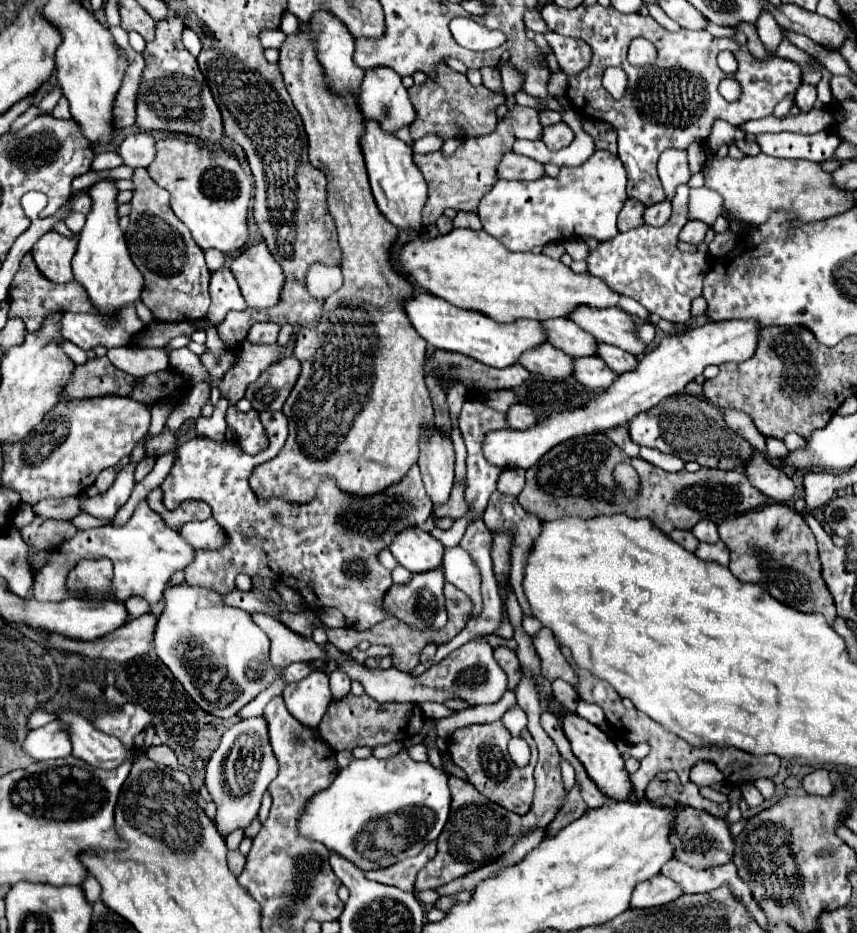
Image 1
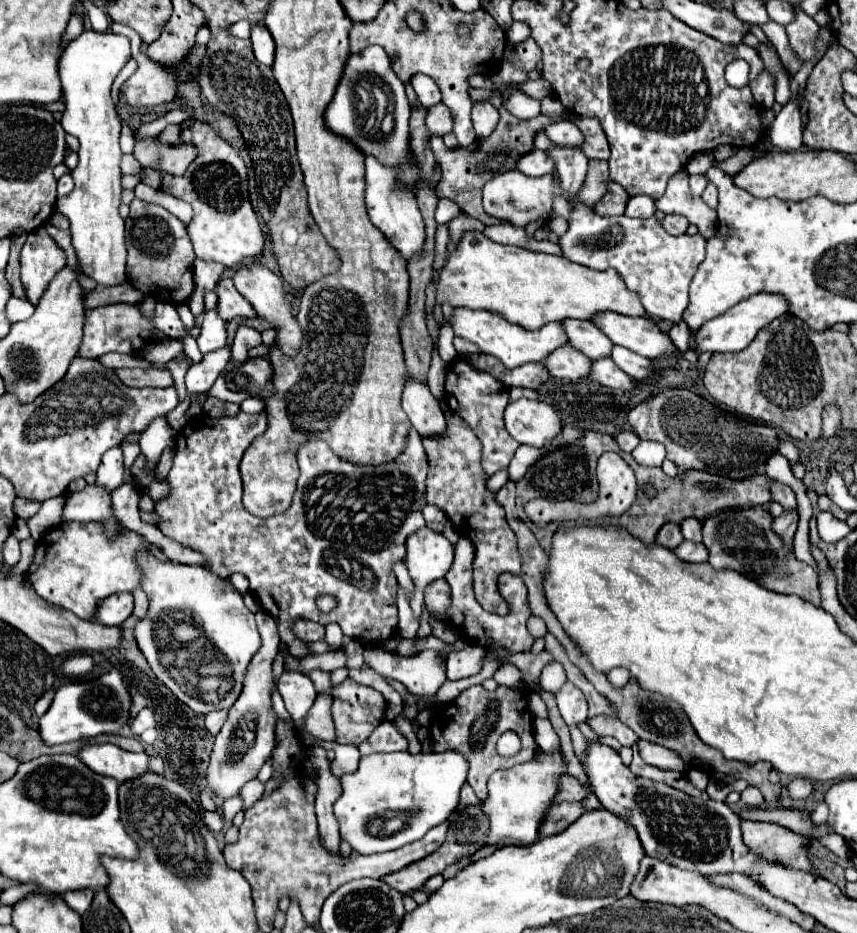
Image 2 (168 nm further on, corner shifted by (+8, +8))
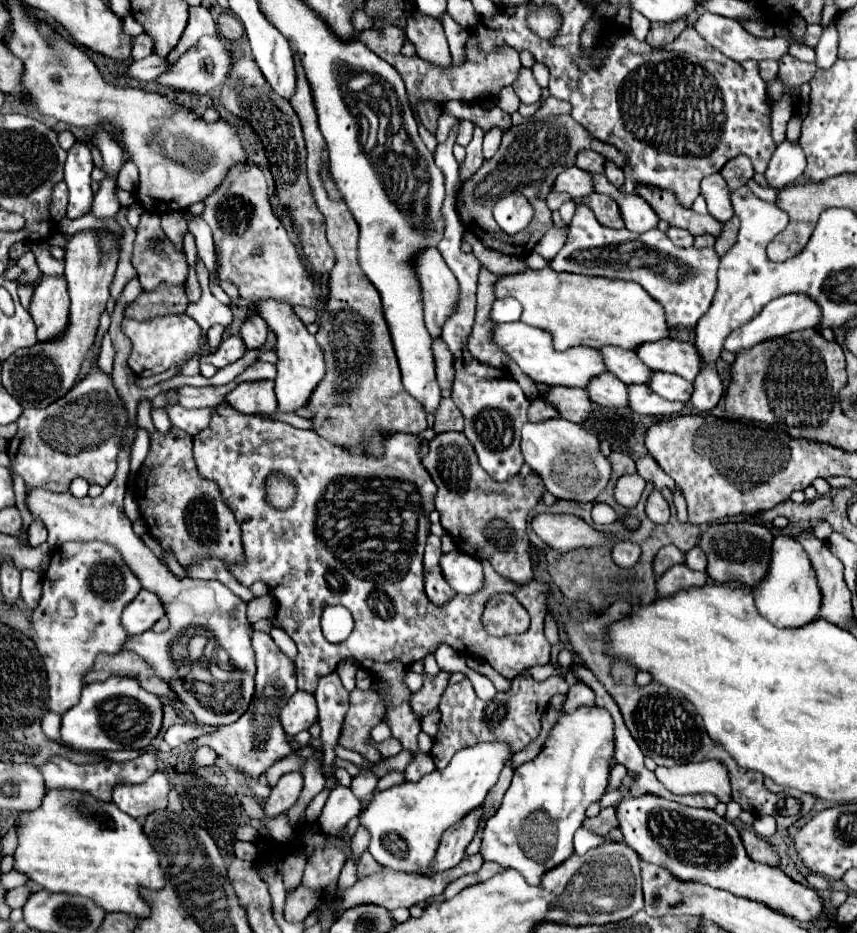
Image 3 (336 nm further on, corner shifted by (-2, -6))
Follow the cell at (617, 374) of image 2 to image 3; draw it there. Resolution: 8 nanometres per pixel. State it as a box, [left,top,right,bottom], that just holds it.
[629,384,685,416]

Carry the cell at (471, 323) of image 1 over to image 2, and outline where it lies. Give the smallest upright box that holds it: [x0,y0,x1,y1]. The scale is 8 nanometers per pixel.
[441,308,567,368]

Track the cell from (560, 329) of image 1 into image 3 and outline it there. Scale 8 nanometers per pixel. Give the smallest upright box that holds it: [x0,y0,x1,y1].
[601,346,653,384]

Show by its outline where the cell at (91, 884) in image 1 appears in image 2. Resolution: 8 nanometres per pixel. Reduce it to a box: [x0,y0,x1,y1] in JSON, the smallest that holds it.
[63,890,93,914]

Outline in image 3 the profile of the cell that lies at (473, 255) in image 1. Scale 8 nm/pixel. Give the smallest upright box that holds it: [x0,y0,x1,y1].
[495,268,671,352]

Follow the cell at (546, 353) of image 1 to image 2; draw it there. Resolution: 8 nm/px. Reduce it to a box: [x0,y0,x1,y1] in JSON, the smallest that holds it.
[543,346,591,380]

